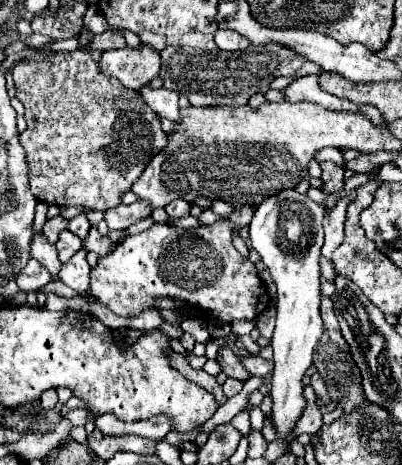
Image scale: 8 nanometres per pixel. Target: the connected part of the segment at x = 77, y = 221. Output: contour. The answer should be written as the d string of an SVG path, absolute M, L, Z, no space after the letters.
M82 212L82 214L78 214L78 216L74 216L70 222L68 222L68 230L70 232L74 232L78 238L86 238L88 236L88 230L90 230L90 222L88 222L88 218L86 218L86 214Z

